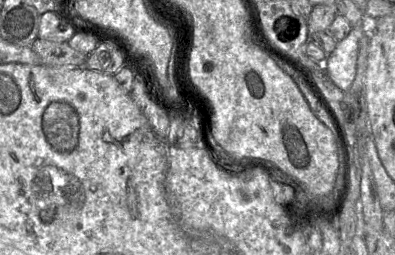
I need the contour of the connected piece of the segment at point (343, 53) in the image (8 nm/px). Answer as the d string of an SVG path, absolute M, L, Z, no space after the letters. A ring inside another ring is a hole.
M354 27L337 45L326 59L326 73L341 90L346 92L356 76L359 39L363 27Z

